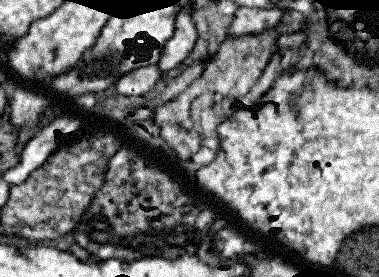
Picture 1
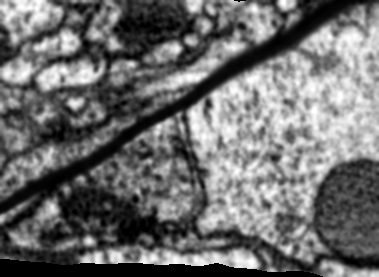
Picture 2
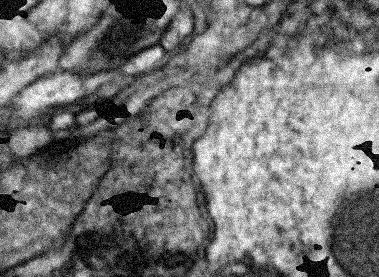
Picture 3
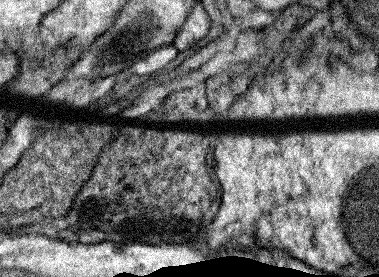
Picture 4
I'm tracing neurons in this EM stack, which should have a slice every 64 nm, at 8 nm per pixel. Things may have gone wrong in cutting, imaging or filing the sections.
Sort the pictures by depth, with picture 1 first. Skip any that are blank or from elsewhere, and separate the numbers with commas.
1, 4, 3, 2

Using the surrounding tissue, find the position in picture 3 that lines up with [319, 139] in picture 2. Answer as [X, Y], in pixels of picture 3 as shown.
[326, 161]

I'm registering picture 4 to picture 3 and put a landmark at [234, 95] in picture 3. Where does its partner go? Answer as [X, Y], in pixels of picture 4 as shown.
[247, 108]

